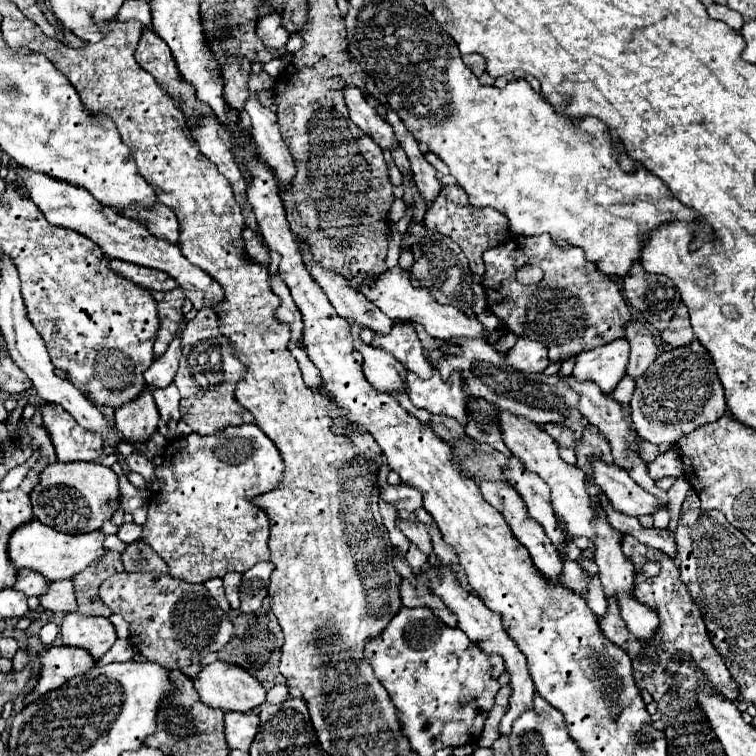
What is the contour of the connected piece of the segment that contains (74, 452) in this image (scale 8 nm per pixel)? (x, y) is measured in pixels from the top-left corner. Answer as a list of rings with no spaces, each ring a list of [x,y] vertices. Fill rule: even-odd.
[[[43,411],[43,419],[53,419],[45,423],[55,431],[59,461],[97,461],[103,455],[103,439],[77,425],[67,411]]]

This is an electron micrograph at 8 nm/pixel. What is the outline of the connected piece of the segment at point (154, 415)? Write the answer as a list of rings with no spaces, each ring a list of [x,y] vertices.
[[[145,391],[139,399],[115,409],[117,431],[135,443],[147,443],[157,431],[159,413],[151,391]]]

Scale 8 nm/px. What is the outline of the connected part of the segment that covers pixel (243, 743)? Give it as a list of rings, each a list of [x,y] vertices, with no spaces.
[[[225,713],[225,735],[229,749],[249,751],[253,737],[259,729],[259,715],[257,713]]]

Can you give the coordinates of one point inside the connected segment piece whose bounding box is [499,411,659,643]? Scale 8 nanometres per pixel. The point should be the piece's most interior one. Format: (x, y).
(538, 452)

